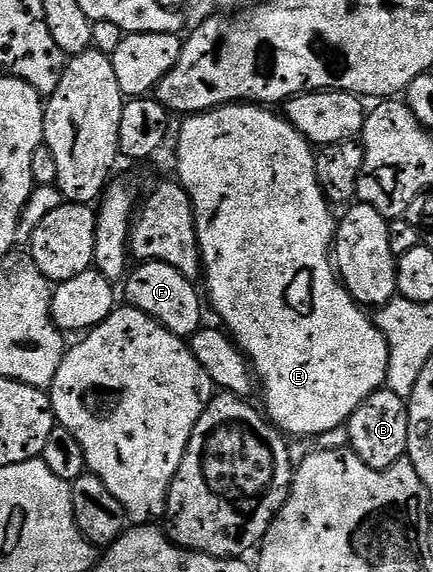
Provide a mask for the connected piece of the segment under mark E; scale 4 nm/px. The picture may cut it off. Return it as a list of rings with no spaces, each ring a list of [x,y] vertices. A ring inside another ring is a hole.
[[[237,103],[235,105],[222,105],[218,109],[210,109],[206,113],[193,113],[185,116],[184,121],[180,125],[180,138],[176,141],[176,173],[181,187],[190,195],[192,206],[194,207],[194,215],[196,216],[196,234],[198,235],[198,243],[200,244],[200,260],[202,262],[202,281],[208,284],[208,293],[206,289],[206,297],[212,300],[212,305],[216,308],[218,316],[224,320],[223,328],[230,334],[233,342],[238,346],[241,353],[250,362],[250,368],[258,378],[258,385],[264,388],[264,405],[266,416],[281,433],[292,437],[320,437],[323,433],[332,433],[336,428],[347,426],[348,420],[354,415],[354,411],[358,411],[358,407],[364,400],[370,396],[374,391],[385,388],[388,380],[388,364],[390,363],[390,353],[388,351],[388,344],[382,335],[375,320],[357,303],[356,300],[348,294],[348,288],[345,287],[343,281],[338,279],[338,274],[334,268],[334,242],[336,240],[336,226],[338,224],[337,214],[332,214],[333,206],[330,204],[327,197],[324,196],[322,187],[318,183],[318,175],[316,174],[316,153],[313,146],[308,140],[302,136],[295,127],[293,127],[287,117],[281,115],[279,112],[273,111],[271,108],[257,105],[255,103]]]

